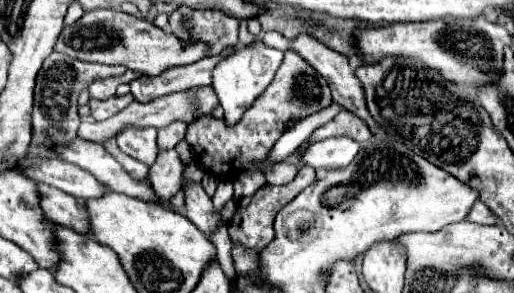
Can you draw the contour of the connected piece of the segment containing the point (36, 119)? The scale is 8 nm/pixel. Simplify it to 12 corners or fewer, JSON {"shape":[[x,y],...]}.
{"shape":[[50,54],[36,78],[30,156],[76,138],[78,94],[124,66]]}

